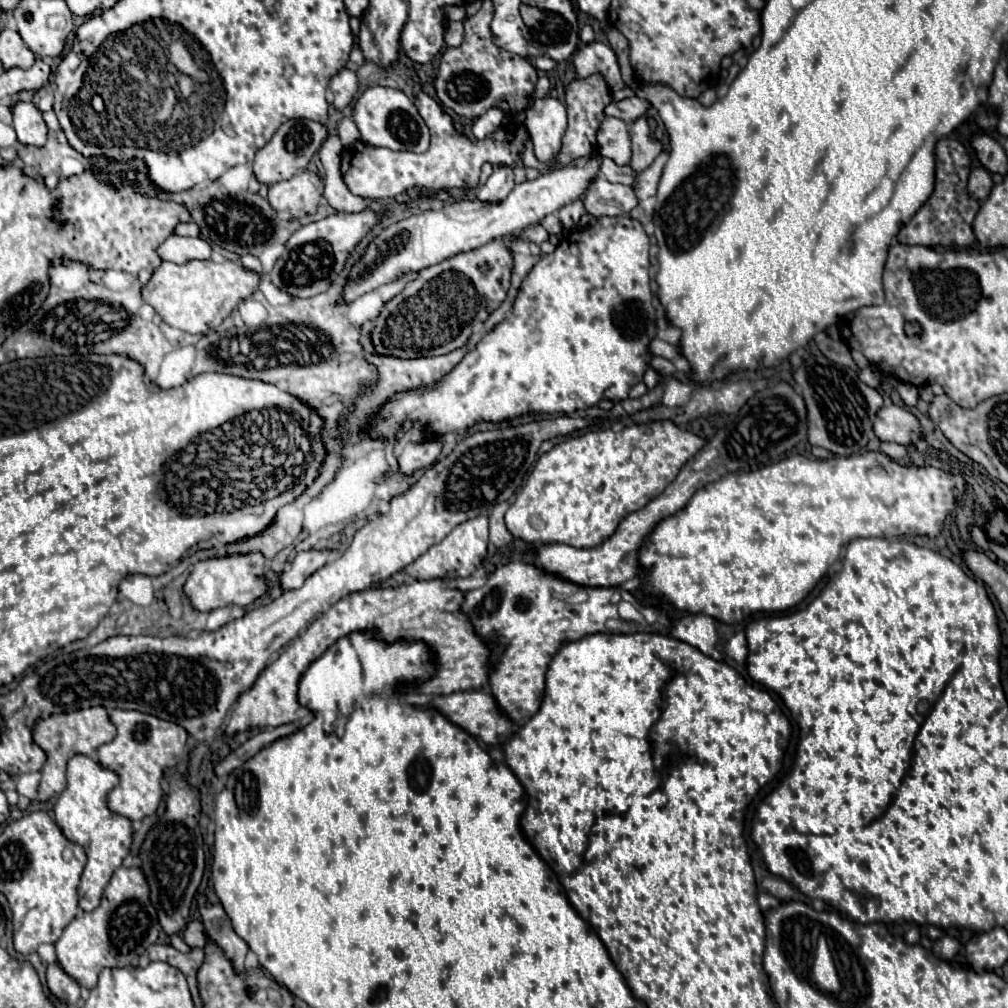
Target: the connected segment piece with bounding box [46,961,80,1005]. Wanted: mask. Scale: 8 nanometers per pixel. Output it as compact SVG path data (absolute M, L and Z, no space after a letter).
M56 961L48 965L46 979L48 979L50 991L56 997L60 997L62 1001L72 1003L72 1005L78 1003L78 999L80 999L80 985L76 983L76 979L70 979L70 975L66 975L66 971L62 971L62 967L58 967Z

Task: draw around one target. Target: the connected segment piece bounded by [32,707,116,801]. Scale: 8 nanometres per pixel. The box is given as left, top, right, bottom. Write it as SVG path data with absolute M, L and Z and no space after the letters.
M88 707L82 711L72 711L72 713L62 713L62 715L50 715L48 719L42 719L34 727L34 741L46 751L48 759L46 765L42 767L42 781L38 787L38 799L48 801L56 793L60 795L66 787L66 763L74 755L94 755L100 745L112 741L116 735L114 723L110 723L110 715L104 707Z

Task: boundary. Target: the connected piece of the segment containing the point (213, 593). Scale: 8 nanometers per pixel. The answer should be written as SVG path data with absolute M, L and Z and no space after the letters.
M238 553L226 557L212 557L194 563L194 571L190 573L184 585L184 593L188 595L192 607L196 607L198 611L214 611L228 603L250 605L266 591L264 573L266 573L266 559L262 553Z

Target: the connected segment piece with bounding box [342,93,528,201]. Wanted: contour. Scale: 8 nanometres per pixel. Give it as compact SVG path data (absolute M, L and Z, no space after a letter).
M420 93L416 97L416 107L420 115L424 117L426 125L430 127L432 141L430 149L426 153L406 153L406 151L390 151L382 147L372 147L368 143L356 141L354 147L350 145L348 149L342 151L342 175L344 183L354 195L360 195L364 199L390 199L396 197L412 187L420 189L464 189L464 187L478 187L480 179L480 169L484 163L492 161L492 165L514 165L522 153L524 153L524 141L528 137L526 129L520 127L508 127L502 133L502 143L498 143L496 133L482 141L470 141L466 135L456 135L452 127L450 115L446 115L440 105L428 97L426 93Z

